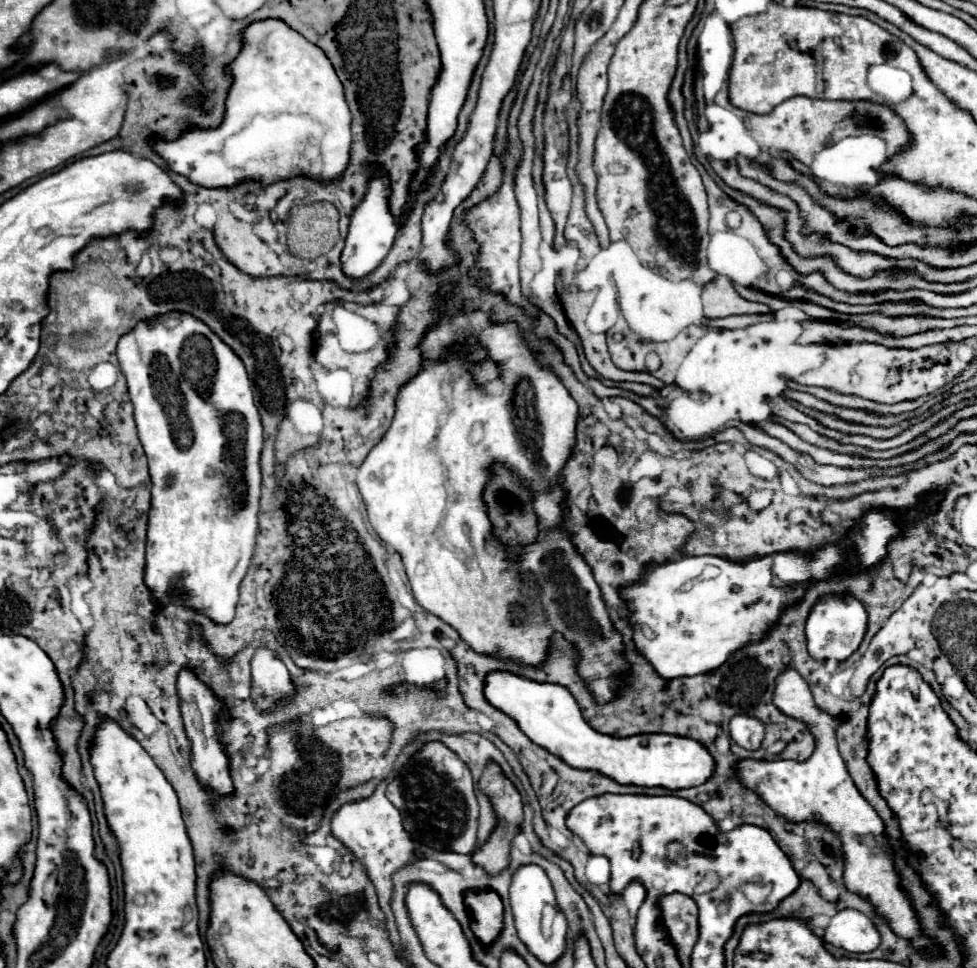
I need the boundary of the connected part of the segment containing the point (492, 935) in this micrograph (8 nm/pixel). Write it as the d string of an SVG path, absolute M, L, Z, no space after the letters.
M482 889L482 893L464 893L464 903L470 913L470 929L484 943L490 945L502 929L502 901L492 889Z

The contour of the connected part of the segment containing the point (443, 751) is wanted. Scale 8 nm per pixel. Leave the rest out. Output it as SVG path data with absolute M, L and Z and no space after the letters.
M430 741L424 747L420 747L412 759L408 759L408 765L402 767L398 777L392 779L386 787L386 797L390 797L392 805L402 813L406 831L414 833L412 839L418 843L424 843L434 849L448 849L456 853L472 853L476 849L476 827L478 827L478 801L474 795L474 781L468 765L450 751L440 741Z

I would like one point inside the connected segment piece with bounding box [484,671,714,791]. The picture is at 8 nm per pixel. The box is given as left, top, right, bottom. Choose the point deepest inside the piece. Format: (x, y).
(548, 714)

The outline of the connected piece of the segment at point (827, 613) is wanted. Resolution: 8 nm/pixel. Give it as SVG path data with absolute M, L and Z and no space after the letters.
M822 597L806 621L808 653L814 659L834 659L838 663L844 663L860 647L866 635L866 625L866 609L860 601L852 597Z

